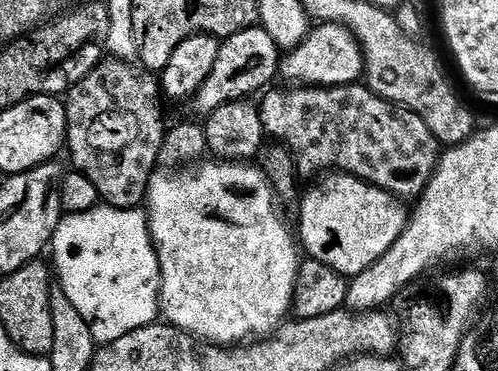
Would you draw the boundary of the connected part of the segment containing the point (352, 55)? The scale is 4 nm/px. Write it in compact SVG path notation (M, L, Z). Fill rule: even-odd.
M338 23L315 26L298 47L287 50L280 63L281 78L298 87L344 87L354 85L364 75L364 52L358 38Z

